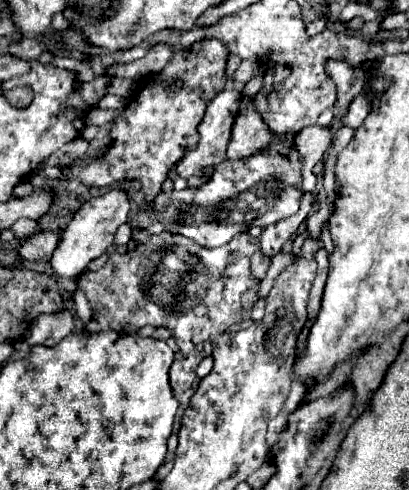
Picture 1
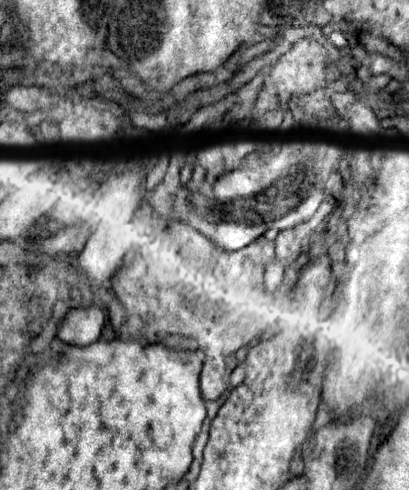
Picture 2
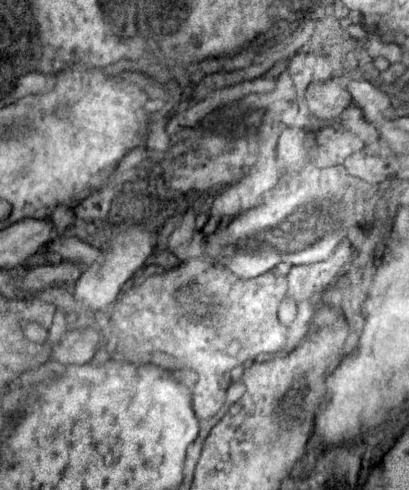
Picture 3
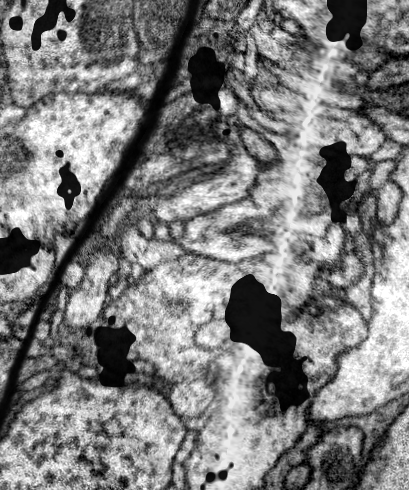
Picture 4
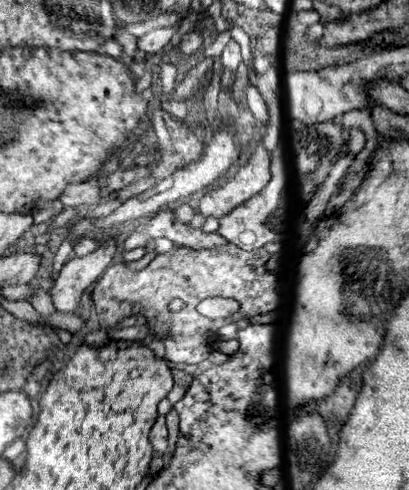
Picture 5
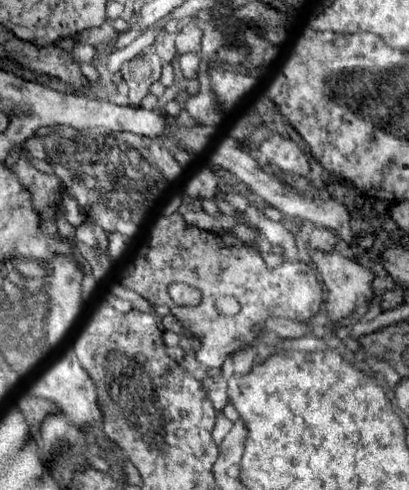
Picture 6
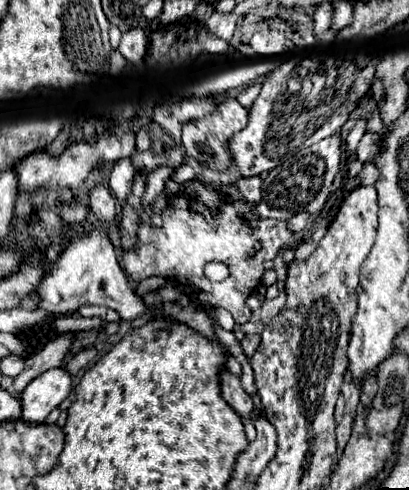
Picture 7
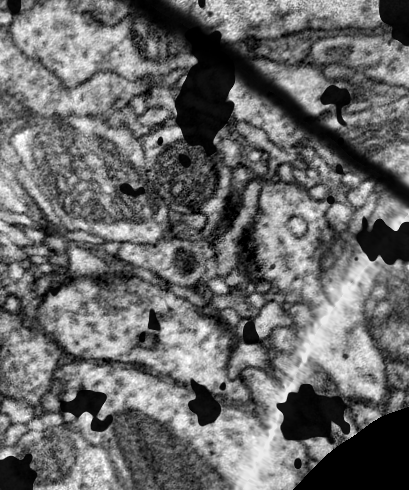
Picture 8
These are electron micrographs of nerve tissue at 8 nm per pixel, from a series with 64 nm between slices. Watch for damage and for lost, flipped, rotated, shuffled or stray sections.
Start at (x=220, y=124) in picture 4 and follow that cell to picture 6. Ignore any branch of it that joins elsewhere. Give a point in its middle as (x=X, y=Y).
(x=188, y=63)

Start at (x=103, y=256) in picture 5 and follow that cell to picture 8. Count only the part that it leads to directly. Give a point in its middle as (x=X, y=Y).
(x=353, y=359)

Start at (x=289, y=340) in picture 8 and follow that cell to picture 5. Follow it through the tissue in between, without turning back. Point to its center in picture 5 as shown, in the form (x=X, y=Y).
(x=83, y=246)

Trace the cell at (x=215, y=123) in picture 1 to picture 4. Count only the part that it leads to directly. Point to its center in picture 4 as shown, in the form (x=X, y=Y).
(x=222, y=190)

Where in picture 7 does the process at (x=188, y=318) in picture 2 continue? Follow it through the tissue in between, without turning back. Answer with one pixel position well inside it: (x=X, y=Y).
(x=194, y=231)

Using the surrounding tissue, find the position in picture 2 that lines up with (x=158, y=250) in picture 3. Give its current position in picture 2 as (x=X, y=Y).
(x=141, y=209)

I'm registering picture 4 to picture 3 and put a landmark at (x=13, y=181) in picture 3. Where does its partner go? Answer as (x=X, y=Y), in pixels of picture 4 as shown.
(x=3, y=204)

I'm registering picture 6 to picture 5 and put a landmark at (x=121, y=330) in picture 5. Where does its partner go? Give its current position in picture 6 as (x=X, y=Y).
(x=288, y=334)

